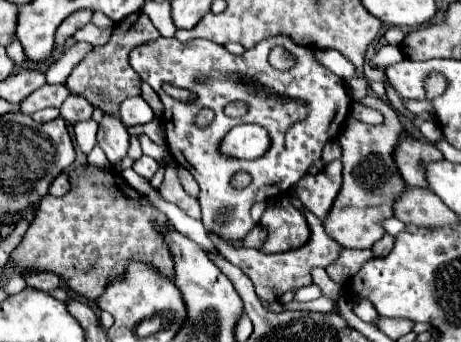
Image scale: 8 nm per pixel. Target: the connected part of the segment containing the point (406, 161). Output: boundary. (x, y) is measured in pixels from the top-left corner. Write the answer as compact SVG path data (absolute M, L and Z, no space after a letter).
M404 138L400 140L394 160L398 164L398 170L404 178L406 184L418 186L418 188L428 188L426 184L426 162L442 160L442 152L424 140L418 138Z

